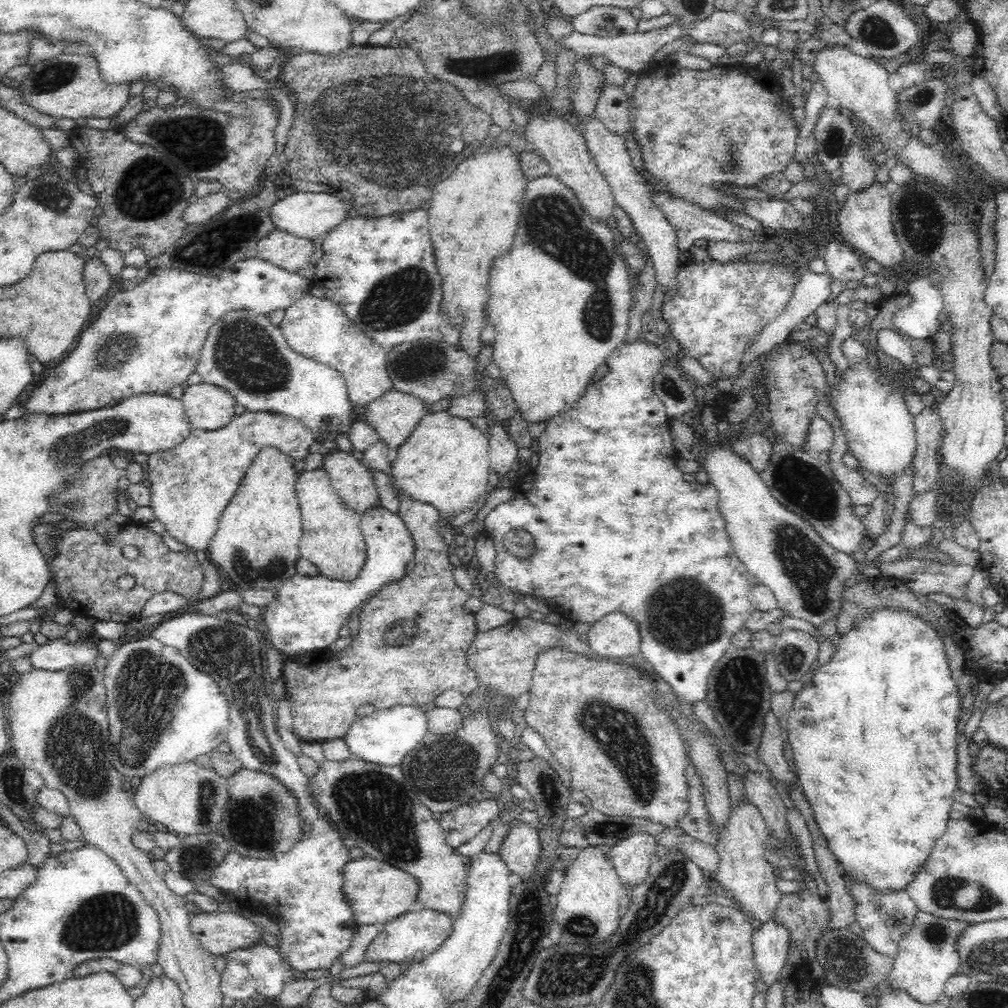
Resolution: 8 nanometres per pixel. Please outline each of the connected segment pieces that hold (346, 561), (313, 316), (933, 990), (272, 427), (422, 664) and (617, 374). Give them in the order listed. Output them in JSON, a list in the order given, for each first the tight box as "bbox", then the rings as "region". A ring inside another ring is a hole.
[{"bbox":[295,468,367,582],"region":[[[322,468],[302,472],[295,482],[295,491],[302,527],[299,554],[318,567],[320,575],[352,582],[360,574],[367,557],[366,541],[360,528],[361,514],[341,500]]]},{"bbox":[280,293,393,409],"region":[[[305,293],[285,309],[280,331],[292,350],[331,366],[344,377],[349,400],[356,408],[362,409],[368,402],[382,397],[393,388],[386,366],[388,350],[378,346],[359,327],[353,325],[347,314],[344,314],[343,307],[331,299],[313,298]]]},{"bbox":[888,911,968,1003],"region":[[[918,911],[913,926],[900,941],[888,984],[896,991],[903,990],[919,1003],[938,1003],[945,982],[958,973],[960,959],[958,938],[962,936],[968,923],[957,919],[938,918],[935,915]]]},{"bbox":[148,411,320,551],"region":[[[244,411],[234,415],[227,426],[219,430],[191,430],[188,438],[178,446],[158,453],[148,454],[148,482],[150,482],[150,502],[155,518],[167,530],[167,536],[182,549],[195,551],[207,550],[208,542],[216,532],[221,514],[225,506],[232,500],[241,478],[249,464],[257,457],[263,447],[275,447],[280,453],[288,455],[292,460],[305,459],[310,453],[311,444],[319,439],[320,432],[310,431],[296,419],[284,415],[273,415],[267,412]]]},{"bbox":[283,486,478,743],"region":[[[396,486],[394,489],[400,493],[400,509],[397,514],[403,519],[415,542],[415,553],[411,560],[414,567],[410,572],[405,571],[402,578],[379,588],[376,595],[360,606],[360,634],[341,652],[334,654],[323,649],[296,658],[288,657],[284,664],[283,681],[286,682],[286,690],[294,703],[293,727],[299,739],[323,743],[342,738],[364,704],[379,710],[388,710],[394,706],[420,707],[434,701],[446,690],[458,690],[465,696],[478,686],[472,672],[466,672],[467,658],[464,658],[464,652],[469,649],[477,634],[476,621],[473,614],[464,610],[468,593],[462,591],[454,581],[454,557],[448,553],[446,541],[438,531],[438,509],[408,498]]]},{"bbox":[486,339,755,705],"region":[[[637,339],[630,343],[620,343],[605,360],[609,366],[609,373],[592,383],[575,407],[566,408],[559,415],[551,418],[547,423],[544,433],[538,440],[539,463],[536,472],[524,480],[518,482],[518,494],[514,500],[499,504],[486,517],[487,537],[492,539],[496,549],[493,564],[492,583],[490,584],[491,603],[508,605],[506,592],[526,596],[540,596],[552,606],[555,612],[564,614],[572,622],[589,622],[591,625],[598,622],[604,615],[612,611],[620,611],[636,623],[641,637],[641,654],[656,669],[656,674],[666,681],[680,698],[688,705],[697,700],[705,701],[707,697],[707,681],[716,662],[727,652],[731,645],[731,639],[745,627],[745,622],[755,611],[749,592],[753,588],[747,566],[734,554],[725,529],[725,518],[719,511],[717,491],[710,484],[688,482],[684,480],[684,472],[676,467],[679,453],[674,449],[672,432],[670,429],[670,417],[666,412],[663,402],[652,392],[652,377],[665,362],[660,348],[654,344]],[[512,529],[523,529],[534,540],[534,551],[526,558],[517,557],[510,553],[503,545],[502,539]]]}]

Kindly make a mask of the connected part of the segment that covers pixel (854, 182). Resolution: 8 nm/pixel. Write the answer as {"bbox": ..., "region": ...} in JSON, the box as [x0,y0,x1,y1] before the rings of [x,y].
{"bbox":[839,140,876,194],"region":[[[854,140],[843,159],[839,181],[846,184],[852,194],[865,190],[875,182],[876,164],[871,162],[862,150],[858,140]]]}

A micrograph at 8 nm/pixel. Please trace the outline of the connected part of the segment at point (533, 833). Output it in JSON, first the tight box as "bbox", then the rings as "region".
{"bbox":[498,820,540,878],"region":[[[511,820],[506,824],[508,834],[502,838],[498,848],[500,857],[508,870],[520,878],[528,878],[534,871],[536,858],[540,854],[539,834],[534,823]]]}

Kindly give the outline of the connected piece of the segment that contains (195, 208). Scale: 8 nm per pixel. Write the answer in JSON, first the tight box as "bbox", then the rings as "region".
{"bbox":[183,188,235,225],"region":[[[218,188],[217,192],[198,197],[196,202],[188,205],[187,210],[184,210],[183,219],[188,225],[202,225],[210,218],[224,213],[235,200],[234,194]]]}

